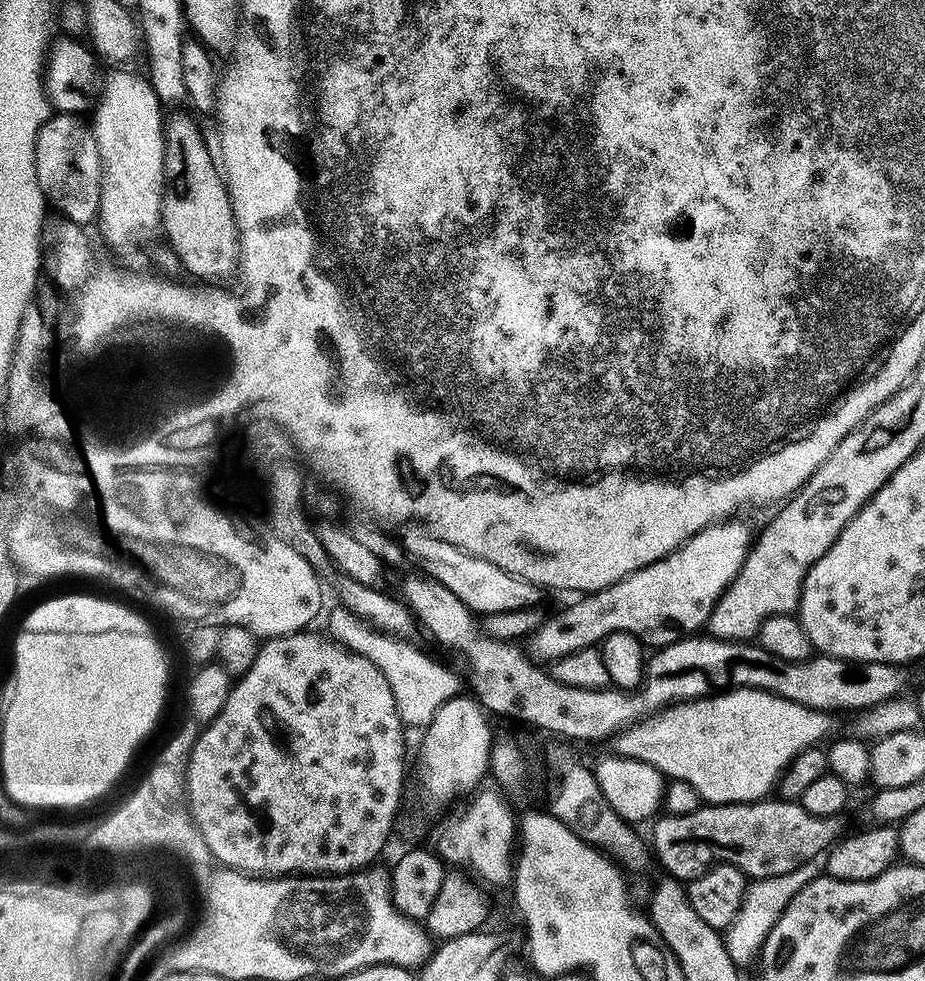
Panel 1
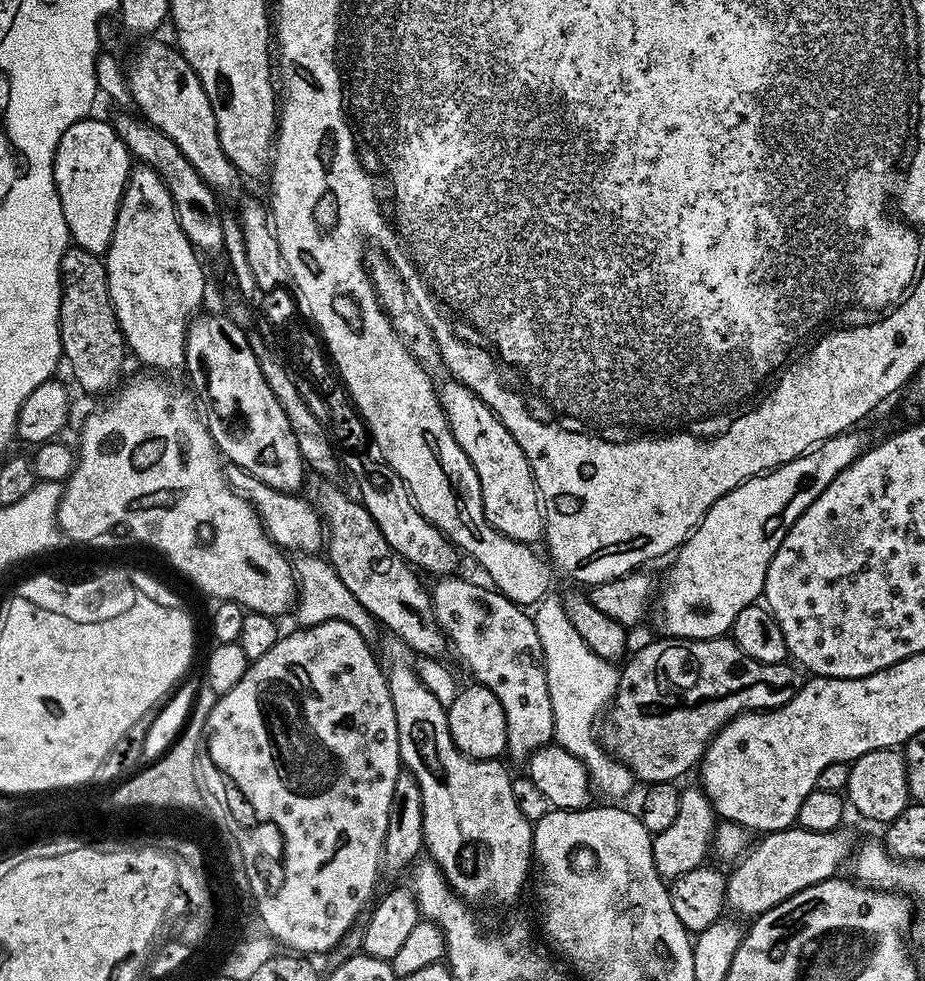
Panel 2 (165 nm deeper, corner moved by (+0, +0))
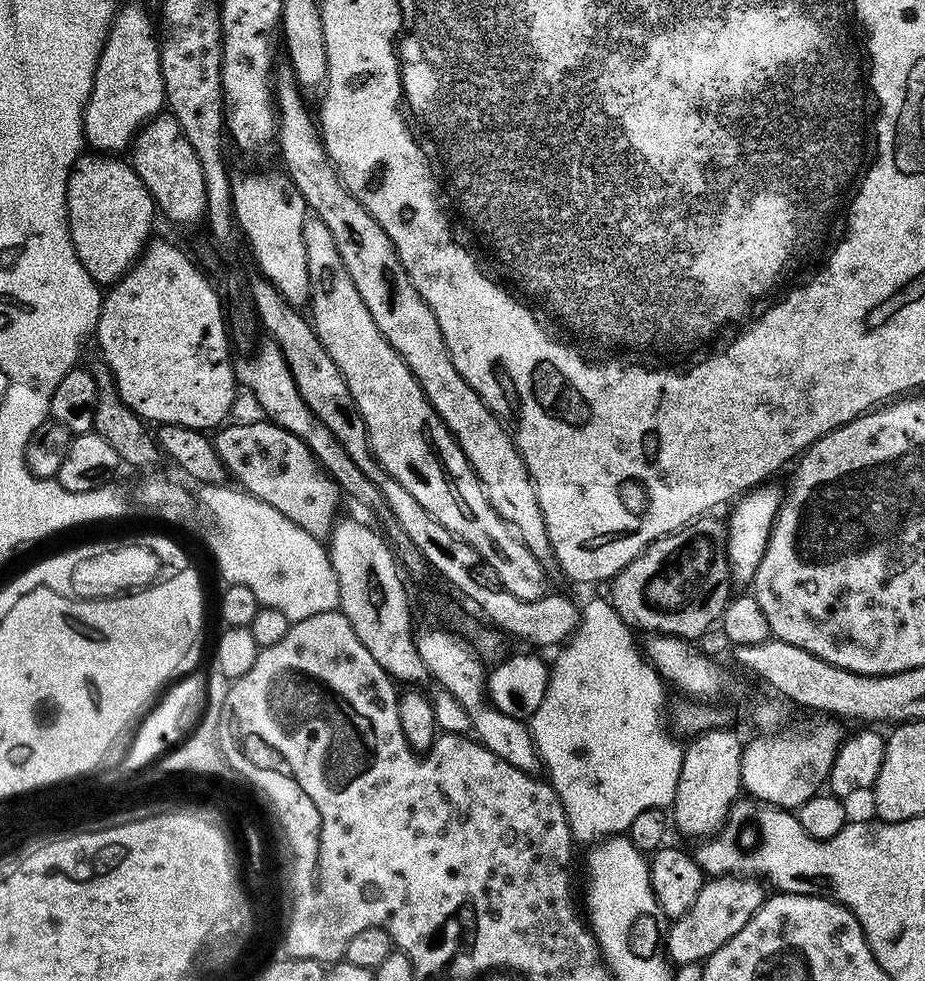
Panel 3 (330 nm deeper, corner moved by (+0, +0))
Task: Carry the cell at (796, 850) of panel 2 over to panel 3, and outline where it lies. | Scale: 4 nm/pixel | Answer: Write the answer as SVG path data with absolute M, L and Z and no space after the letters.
M718 876L705 879L698 898L694 898L694 906L685 916L679 916L671 921L666 932L666 952L677 965L696 963L708 959L720 949L746 922L754 918L754 914L760 909L762 895L760 896L759 879L751 876Z

